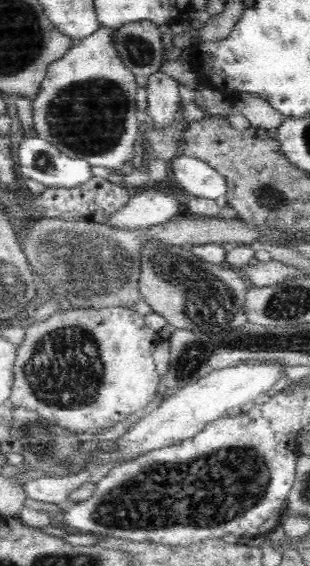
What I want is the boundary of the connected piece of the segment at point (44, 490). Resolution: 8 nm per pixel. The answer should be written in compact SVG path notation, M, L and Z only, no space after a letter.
M86 469L66 474L64 477L34 475L23 484L28 498L59 505L69 498L71 492L88 482L92 474Z

